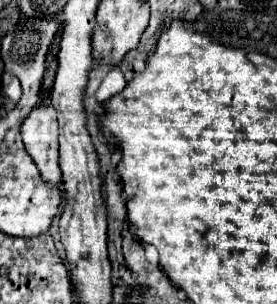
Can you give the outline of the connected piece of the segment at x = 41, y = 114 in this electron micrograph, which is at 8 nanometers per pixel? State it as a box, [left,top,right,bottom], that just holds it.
[21,101,61,187]

